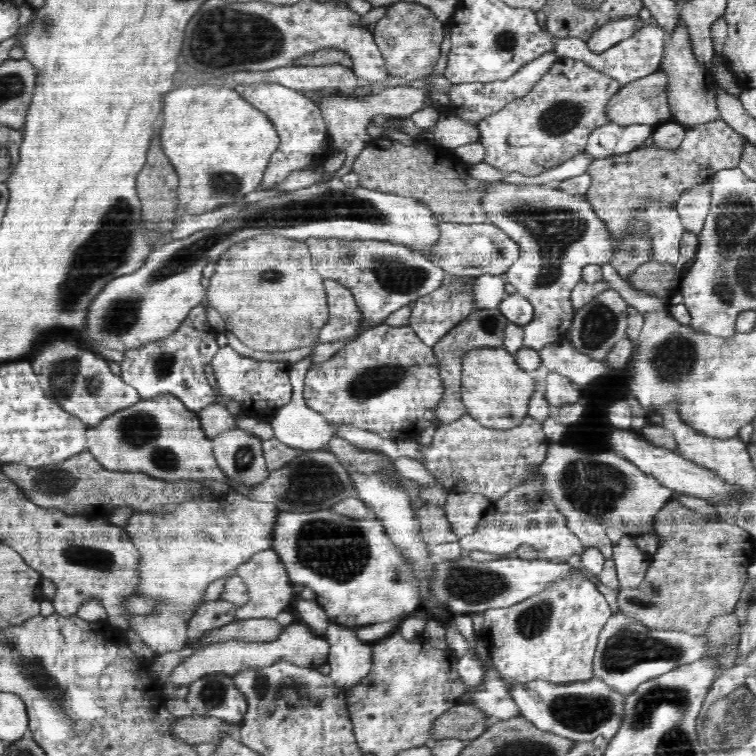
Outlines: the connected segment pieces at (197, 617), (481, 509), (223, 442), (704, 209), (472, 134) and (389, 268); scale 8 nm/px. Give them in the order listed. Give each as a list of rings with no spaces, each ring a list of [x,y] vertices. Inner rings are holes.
[[[220,598],[201,603],[189,621],[188,643],[196,641],[204,633],[234,622],[236,609],[235,604]]]
[[[450,493],[447,496],[446,505],[442,508],[446,512],[453,532],[461,539],[476,531],[491,504],[488,498],[477,493]]]
[[[240,427],[217,434],[213,438],[213,453],[226,478],[246,486],[262,483],[269,473],[262,442]]]
[[[700,183],[700,186],[694,186],[686,190],[678,198],[678,212],[682,216],[682,222],[686,230],[700,234],[706,218],[711,208],[711,185],[710,183]]]
[[[449,114],[439,116],[438,122],[432,129],[434,142],[443,149],[455,150],[456,148],[479,142],[478,125],[451,117]]]
[[[310,238],[305,243],[310,251],[314,270],[322,275],[322,279],[337,281],[341,286],[348,288],[357,299],[357,305],[364,315],[363,331],[384,323],[389,314],[406,306],[408,302],[414,304],[421,296],[438,289],[442,286],[443,280],[448,277],[448,274],[439,269],[427,255],[406,245],[398,246],[397,243],[388,241],[351,241],[342,238]]]

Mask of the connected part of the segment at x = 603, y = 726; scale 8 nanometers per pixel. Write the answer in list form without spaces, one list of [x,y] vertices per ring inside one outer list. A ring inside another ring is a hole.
[[[594,676],[590,680],[566,684],[553,683],[547,679],[534,679],[525,683],[500,680],[518,705],[519,714],[540,730],[572,741],[593,741],[597,736],[603,736],[608,744],[622,724],[625,697],[611,692],[608,685]]]

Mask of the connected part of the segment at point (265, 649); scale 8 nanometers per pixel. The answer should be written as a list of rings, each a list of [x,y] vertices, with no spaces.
[[[295,621],[284,627],[284,632],[276,640],[268,642],[246,642],[242,639],[230,639],[208,645],[185,658],[169,675],[170,684],[176,688],[189,686],[195,680],[210,673],[234,675],[246,669],[261,669],[274,665],[277,661],[286,661],[296,666],[318,669],[328,662],[330,643],[324,637],[313,635],[313,631]]]

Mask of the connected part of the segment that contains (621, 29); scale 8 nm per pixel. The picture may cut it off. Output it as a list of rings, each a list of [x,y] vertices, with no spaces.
[[[625,17],[618,21],[613,21],[596,30],[592,37],[587,41],[588,49],[595,53],[602,53],[614,46],[617,46],[622,40],[632,38],[638,30],[642,30],[647,22],[643,22],[639,17]]]

